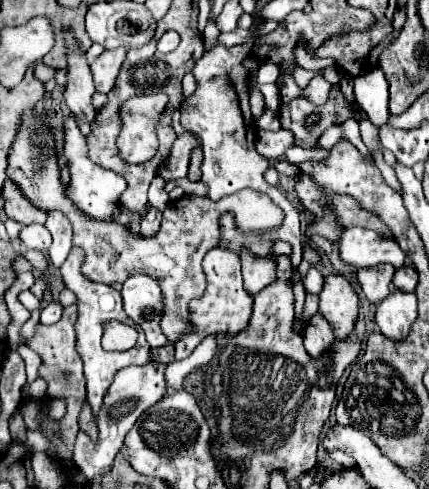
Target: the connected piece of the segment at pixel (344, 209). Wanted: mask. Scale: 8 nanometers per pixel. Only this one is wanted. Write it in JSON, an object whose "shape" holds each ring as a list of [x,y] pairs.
{"shape":[[[335,195],[331,197],[331,207],[335,211],[337,221],[341,223],[341,227],[353,227],[353,225],[361,225],[361,227],[369,227],[377,233],[383,233],[385,237],[393,239],[393,233],[379,221],[379,217],[365,213],[363,209],[359,209],[359,203],[353,201],[353,197],[345,197],[345,195]]]}

